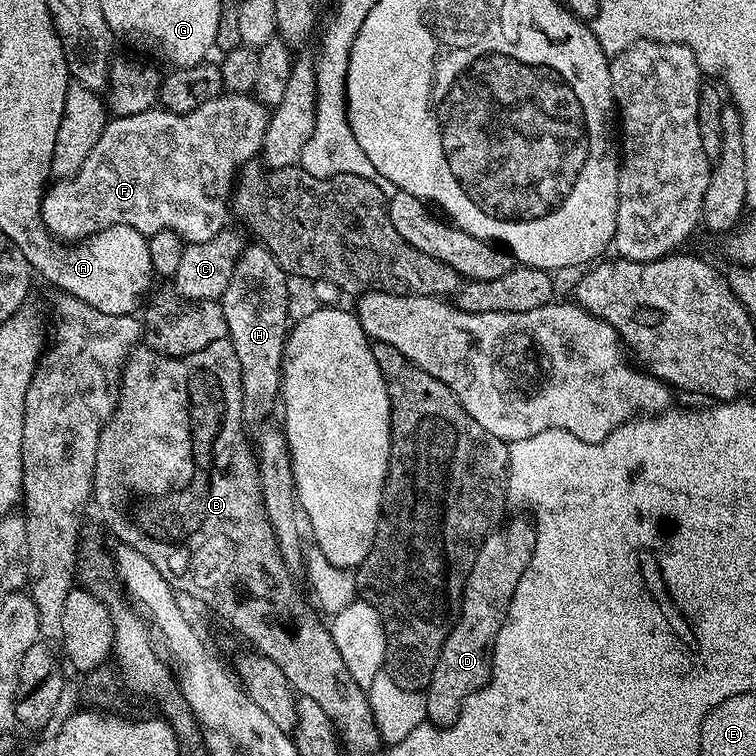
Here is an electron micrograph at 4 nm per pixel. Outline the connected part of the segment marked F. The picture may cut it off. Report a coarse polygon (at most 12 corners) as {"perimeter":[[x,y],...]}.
{"perimeter":[[225,91],[109,119],[45,191],[61,242],[229,227],[269,109]]}

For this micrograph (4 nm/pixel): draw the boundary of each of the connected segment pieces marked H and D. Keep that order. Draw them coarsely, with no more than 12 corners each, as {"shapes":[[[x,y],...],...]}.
{"shapes":[[[243,249],[218,303],[242,370],[245,421],[282,392],[284,267]],[[535,524],[482,542],[424,692],[437,726],[488,684]]]}

